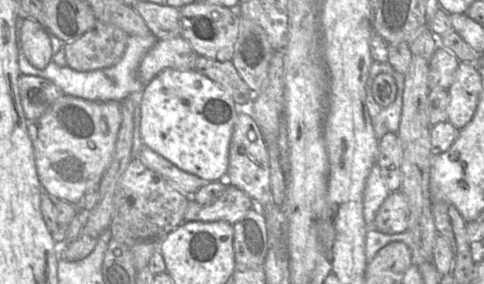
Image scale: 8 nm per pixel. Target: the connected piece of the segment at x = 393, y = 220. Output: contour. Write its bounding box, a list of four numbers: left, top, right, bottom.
[374,190,410,234]

